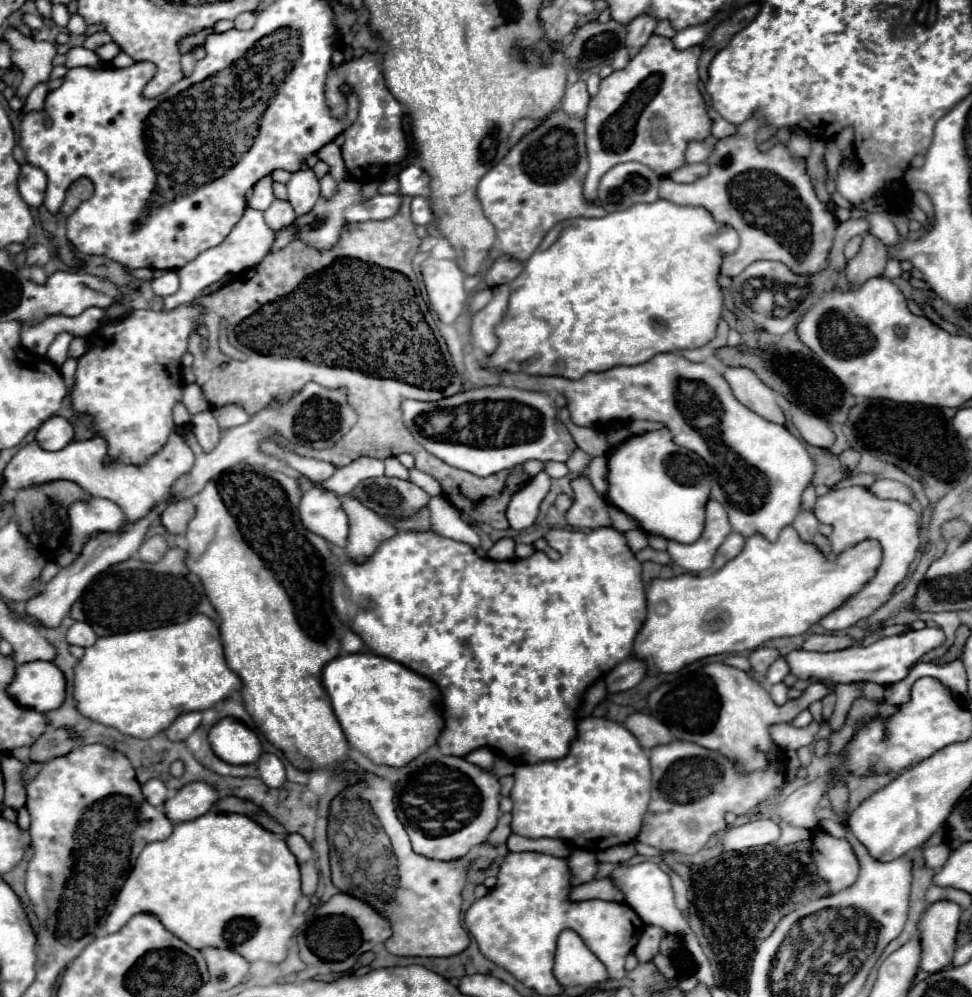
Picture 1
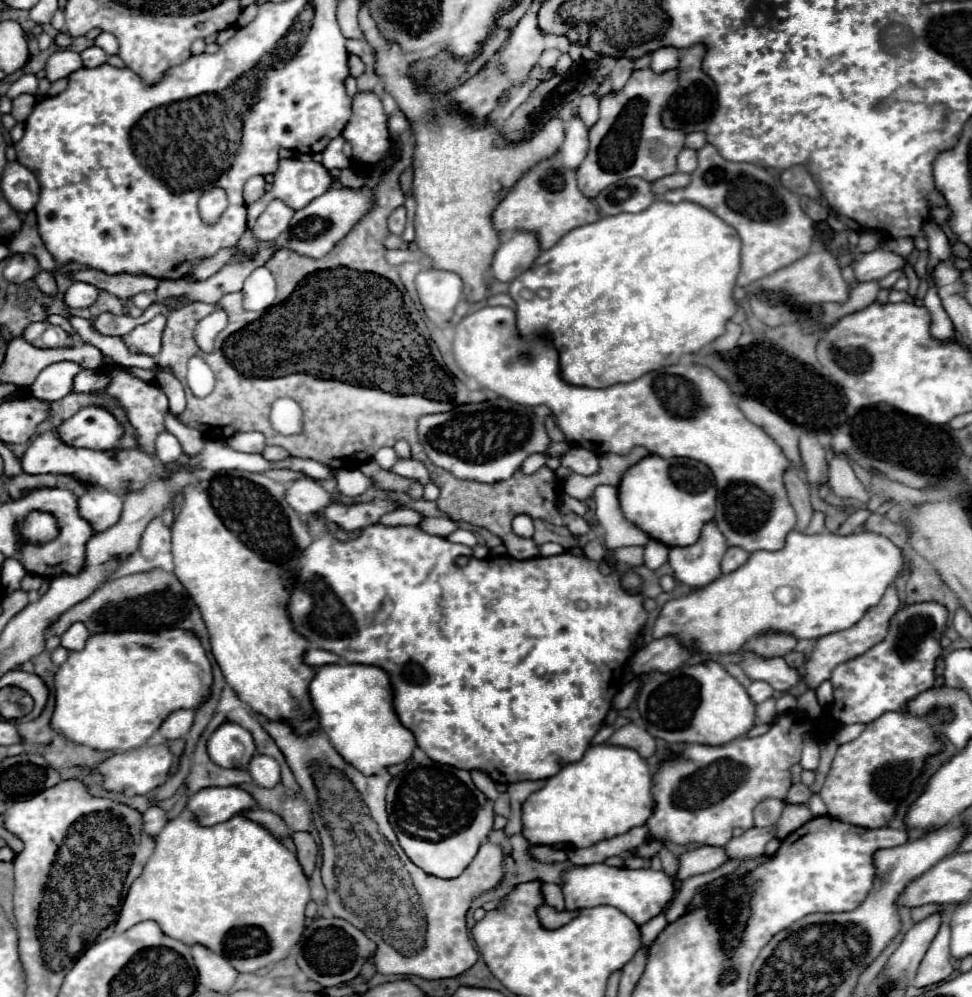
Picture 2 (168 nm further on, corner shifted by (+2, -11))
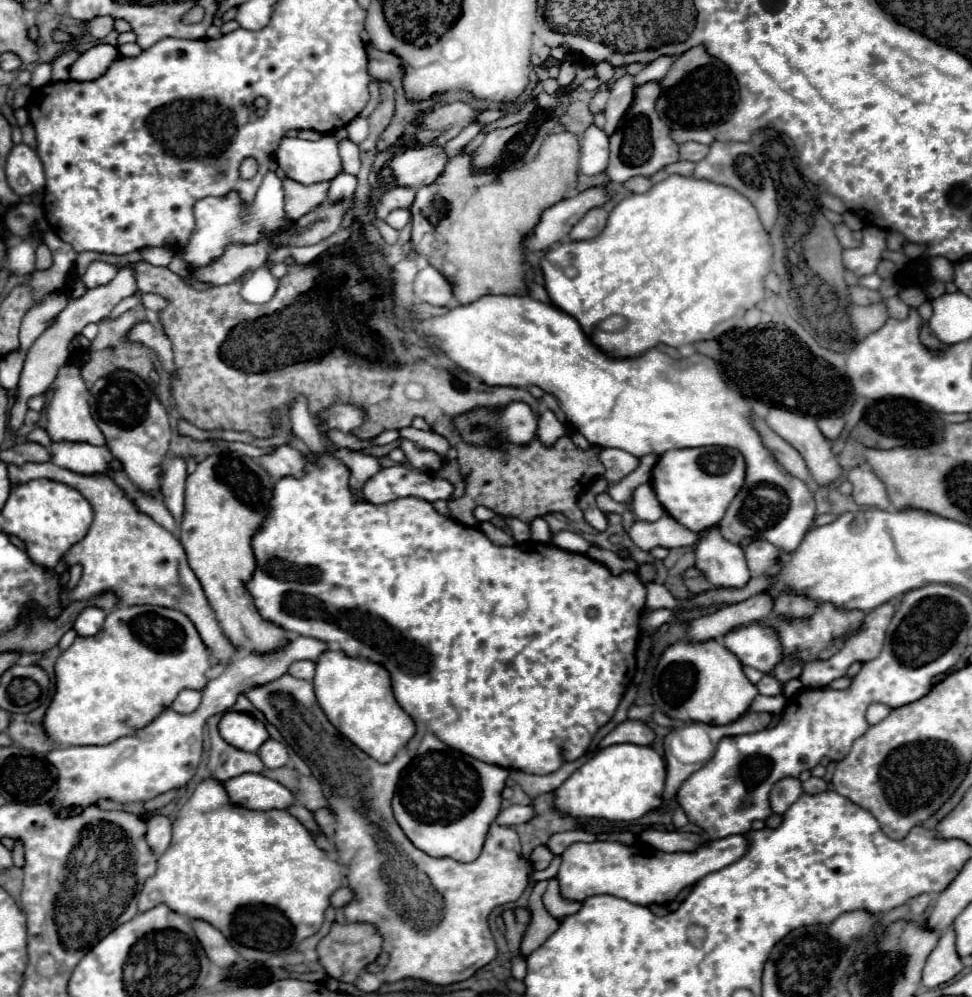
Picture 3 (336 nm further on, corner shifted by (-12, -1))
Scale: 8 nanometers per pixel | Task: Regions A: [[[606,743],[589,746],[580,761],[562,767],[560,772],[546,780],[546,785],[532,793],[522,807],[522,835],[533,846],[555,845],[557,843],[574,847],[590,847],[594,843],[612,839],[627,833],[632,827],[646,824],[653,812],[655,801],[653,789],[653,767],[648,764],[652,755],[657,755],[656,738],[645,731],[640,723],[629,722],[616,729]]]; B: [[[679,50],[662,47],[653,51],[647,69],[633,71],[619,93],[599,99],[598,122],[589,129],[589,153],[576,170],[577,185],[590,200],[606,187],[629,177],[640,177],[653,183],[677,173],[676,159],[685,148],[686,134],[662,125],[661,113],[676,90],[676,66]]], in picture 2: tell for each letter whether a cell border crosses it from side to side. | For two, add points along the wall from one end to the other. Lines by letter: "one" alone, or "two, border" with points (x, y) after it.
A: two, border (606, 744), (616, 744), (631, 748), (649, 761)
B: two, border (648, 67), (651, 71), (659, 74), (670, 69), (675, 70)

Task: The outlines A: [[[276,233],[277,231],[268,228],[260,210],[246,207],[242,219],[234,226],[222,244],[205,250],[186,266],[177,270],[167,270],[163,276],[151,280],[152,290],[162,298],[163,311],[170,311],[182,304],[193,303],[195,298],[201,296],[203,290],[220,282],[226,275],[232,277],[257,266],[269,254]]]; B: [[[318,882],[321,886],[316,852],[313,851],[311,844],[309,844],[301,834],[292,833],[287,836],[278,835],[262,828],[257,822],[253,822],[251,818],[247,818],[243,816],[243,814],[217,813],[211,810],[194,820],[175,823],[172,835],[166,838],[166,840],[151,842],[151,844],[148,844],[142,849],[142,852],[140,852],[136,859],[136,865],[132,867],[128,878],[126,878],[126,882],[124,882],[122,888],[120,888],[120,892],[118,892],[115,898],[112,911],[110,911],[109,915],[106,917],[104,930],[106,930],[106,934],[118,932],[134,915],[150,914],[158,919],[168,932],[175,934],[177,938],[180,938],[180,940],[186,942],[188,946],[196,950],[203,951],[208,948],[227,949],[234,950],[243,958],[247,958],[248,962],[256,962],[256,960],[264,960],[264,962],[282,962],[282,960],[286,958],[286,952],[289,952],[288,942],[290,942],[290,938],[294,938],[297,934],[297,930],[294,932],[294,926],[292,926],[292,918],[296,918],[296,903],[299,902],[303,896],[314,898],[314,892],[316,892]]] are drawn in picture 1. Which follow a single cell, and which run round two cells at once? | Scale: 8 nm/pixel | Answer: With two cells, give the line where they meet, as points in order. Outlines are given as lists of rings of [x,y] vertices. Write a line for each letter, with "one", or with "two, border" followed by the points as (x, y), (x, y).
A: two, border (176, 270), (179, 287), (174, 293), (162, 298)
B: two, border (284, 836), (287, 848), (295, 858), (299, 869), (300, 891), (303, 895)

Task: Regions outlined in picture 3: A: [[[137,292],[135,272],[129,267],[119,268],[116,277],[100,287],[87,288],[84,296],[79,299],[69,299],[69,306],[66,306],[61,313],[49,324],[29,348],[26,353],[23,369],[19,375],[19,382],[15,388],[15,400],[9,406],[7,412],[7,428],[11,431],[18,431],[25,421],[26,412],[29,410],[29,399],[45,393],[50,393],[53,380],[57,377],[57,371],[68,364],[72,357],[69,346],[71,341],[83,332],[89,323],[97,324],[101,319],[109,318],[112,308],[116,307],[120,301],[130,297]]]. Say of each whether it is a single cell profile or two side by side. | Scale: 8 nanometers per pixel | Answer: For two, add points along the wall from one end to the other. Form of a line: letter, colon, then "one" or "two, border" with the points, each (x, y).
A: one

